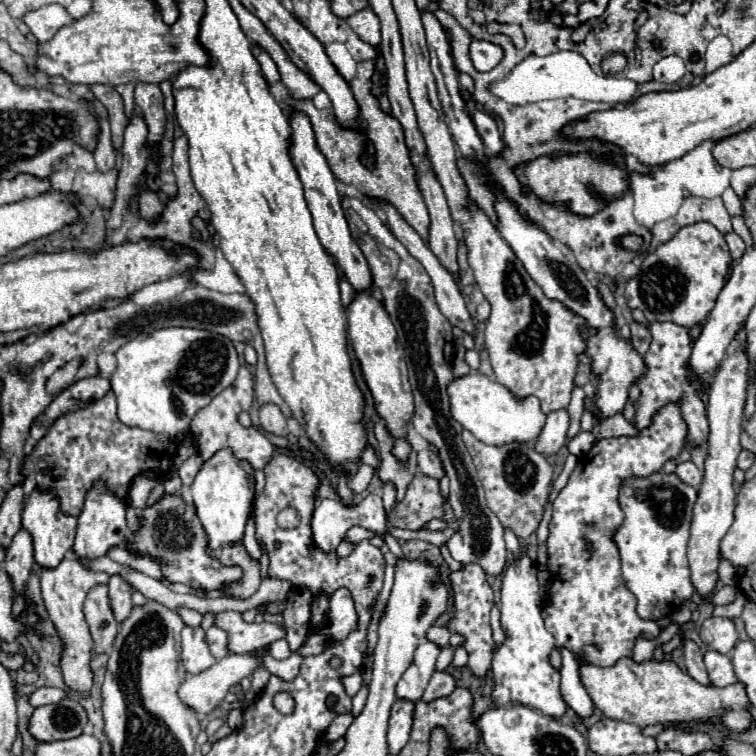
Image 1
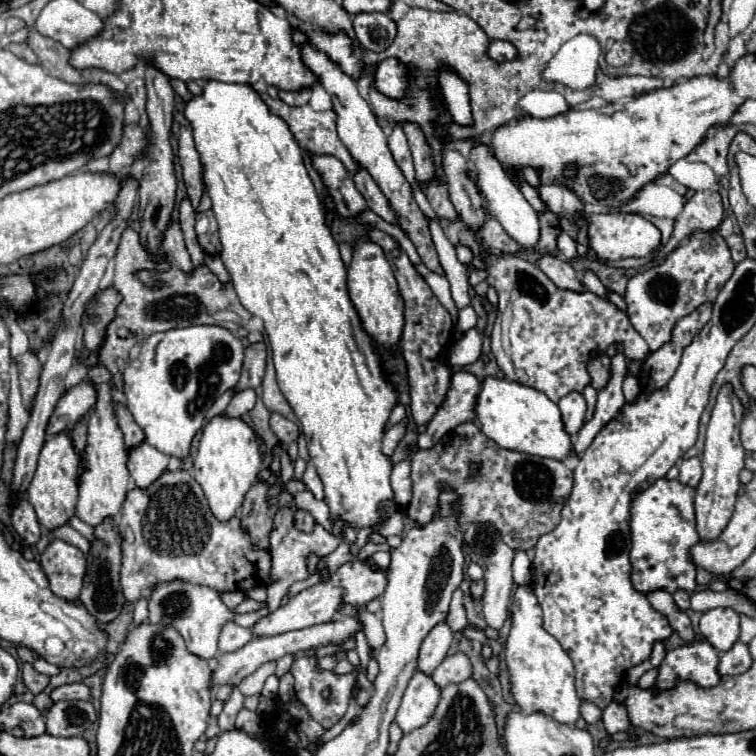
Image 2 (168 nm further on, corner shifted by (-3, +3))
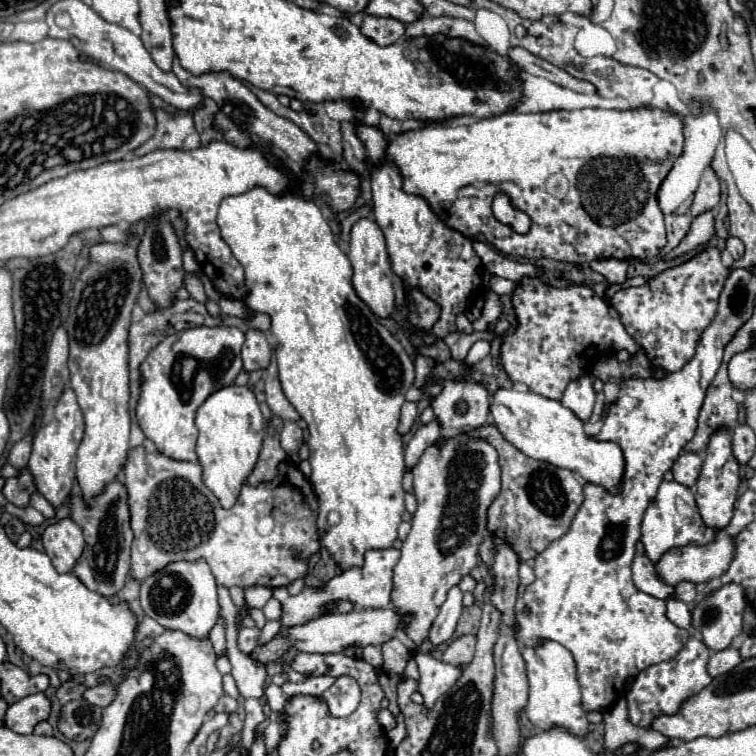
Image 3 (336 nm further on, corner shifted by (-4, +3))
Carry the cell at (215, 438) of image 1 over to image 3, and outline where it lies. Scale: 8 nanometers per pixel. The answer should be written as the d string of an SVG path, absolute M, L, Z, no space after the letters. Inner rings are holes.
M250 329L246 333L246 341L242 347L242 361L244 361L244 371L252 373L256 369L266 369L272 357L272 349L264 337L262 331Z

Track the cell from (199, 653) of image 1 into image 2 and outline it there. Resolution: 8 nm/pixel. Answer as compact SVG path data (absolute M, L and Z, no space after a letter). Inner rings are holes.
M167 581L163 585L155 585L155 589L149 595L149 621L153 625L159 623L159 617L165 617L167 625L171 625L173 629L177 629L181 633L181 637L187 643L187 649L203 659L213 659L217 653L217 639L221 633L221 627L227 621L235 621L243 627L251 627L255 625L255 621L259 621L263 615L267 615L267 607L255 611L255 613L247 613L247 615L239 615L233 613L219 597L219 591L205 587L205 585L193 585L193 583L185 583L185 581Z

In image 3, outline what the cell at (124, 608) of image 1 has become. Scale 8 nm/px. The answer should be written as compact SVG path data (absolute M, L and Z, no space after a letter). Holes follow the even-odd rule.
M138 447L130 453L128 463L122 469L122 483L128 491L130 507L130 527L134 531L132 541L132 565L130 575L136 581L158 573L170 563L176 561L198 561L204 559L216 577L218 585L230 587L286 587L294 579L304 577L308 571L308 557L320 549L318 543L318 501L312 491L310 481L300 473L300 469L288 461L278 465L278 477L268 485L248 487L240 491L240 497L232 509L222 509L214 493L202 483L202 473L198 463L176 461L160 453L146 453L144 447ZM292 553L298 553L300 559L294 559Z

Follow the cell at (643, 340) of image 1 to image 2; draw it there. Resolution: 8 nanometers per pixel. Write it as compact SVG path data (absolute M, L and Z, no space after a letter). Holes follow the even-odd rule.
M693 233L681 247L677 247L665 263L651 267L629 279L625 291L627 315L635 331L647 341L651 351L657 351L671 341L671 331L677 321L693 313L703 303L713 303L721 287L735 269L729 247L719 233Z

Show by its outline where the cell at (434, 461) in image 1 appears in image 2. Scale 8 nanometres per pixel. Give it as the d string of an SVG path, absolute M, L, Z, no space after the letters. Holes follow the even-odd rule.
M467 371L453 373L447 397L443 399L443 405L439 405L435 417L427 423L427 431L419 435L417 447L429 449L453 427L473 421L479 389L481 389L481 383L477 381L475 375Z

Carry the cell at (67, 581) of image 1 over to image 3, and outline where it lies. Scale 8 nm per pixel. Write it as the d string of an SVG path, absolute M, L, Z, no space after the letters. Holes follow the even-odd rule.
M62 519L48 525L42 535L42 543L58 573L70 573L86 545L82 529L72 519Z

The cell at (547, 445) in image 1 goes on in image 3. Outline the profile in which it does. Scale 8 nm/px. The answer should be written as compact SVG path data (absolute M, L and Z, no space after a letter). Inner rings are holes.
M584 375L576 381L572 381L562 397L562 405L568 407L580 421L588 421L594 407L594 389L592 389L592 377Z

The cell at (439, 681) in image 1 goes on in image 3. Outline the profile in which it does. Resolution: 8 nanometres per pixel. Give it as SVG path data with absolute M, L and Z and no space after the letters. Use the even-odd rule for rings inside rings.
M474 635L458 637L446 647L446 651L442 655L442 661L448 663L448 665L466 667L474 657L474 645L476 645L476 637Z

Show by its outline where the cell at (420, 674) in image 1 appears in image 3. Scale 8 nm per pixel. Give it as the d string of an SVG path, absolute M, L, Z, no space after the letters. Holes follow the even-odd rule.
M452 587L448 591L448 599L442 605L438 617L432 623L432 629L428 633L428 641L438 647L454 637L454 629L458 623L458 617L462 613L462 591L458 587Z

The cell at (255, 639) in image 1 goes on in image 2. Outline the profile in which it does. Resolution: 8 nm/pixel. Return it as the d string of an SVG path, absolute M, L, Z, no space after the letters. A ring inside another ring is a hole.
M377 551L365 559L351 559L345 565L341 565L335 573L331 573L329 579L297 593L295 597L289 597L285 605L281 605L275 613L259 619L253 625L253 631L257 637L271 637L295 629L305 629L317 623L325 623L337 617L339 605L355 605L355 607L365 607L373 599L381 597L387 585L387 575L389 575L389 561L391 553L389 551ZM375 567L377 569L375 569Z

